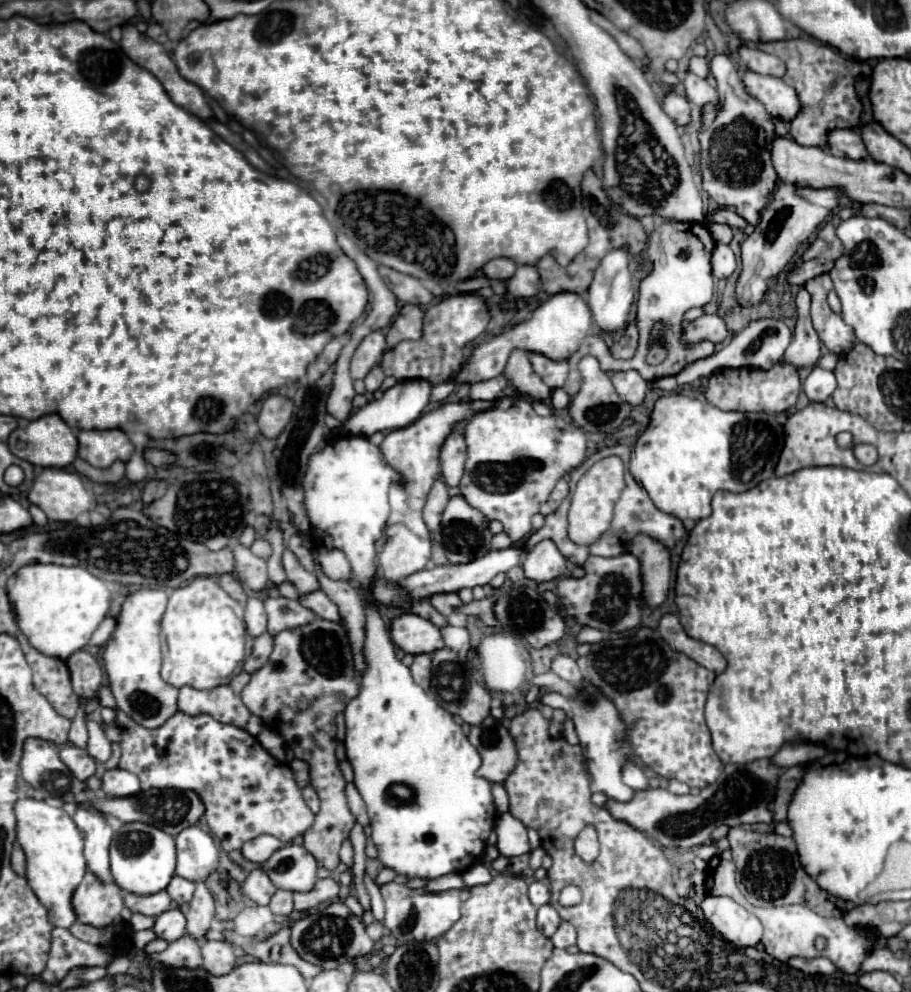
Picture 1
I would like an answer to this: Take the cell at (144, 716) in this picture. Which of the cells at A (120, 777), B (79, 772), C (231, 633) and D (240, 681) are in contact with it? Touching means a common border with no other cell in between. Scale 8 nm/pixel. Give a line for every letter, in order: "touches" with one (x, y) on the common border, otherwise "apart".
A: apart
B: apart
C: touches (162, 654)
D: touches (177, 699)

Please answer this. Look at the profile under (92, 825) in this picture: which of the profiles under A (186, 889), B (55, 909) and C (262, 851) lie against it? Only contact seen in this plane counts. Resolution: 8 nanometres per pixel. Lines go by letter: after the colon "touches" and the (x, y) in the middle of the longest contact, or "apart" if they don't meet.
A: apart
B: touches (83, 844)
C: apart

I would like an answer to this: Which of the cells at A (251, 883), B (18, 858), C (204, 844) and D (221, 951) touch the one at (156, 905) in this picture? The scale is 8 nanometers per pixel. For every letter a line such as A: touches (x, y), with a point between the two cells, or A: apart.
A: apart
B: apart
C: apart
D: apart

